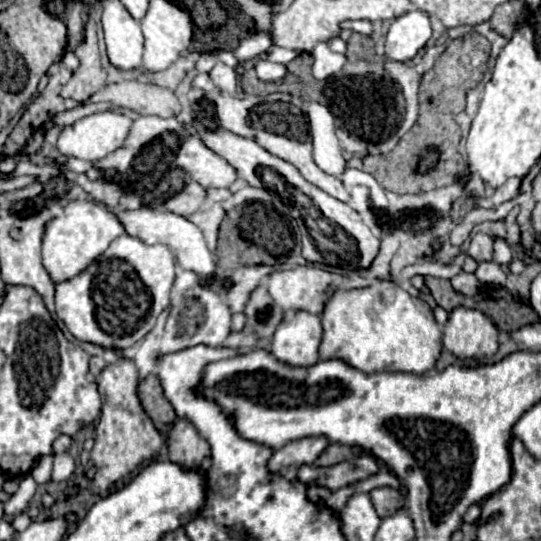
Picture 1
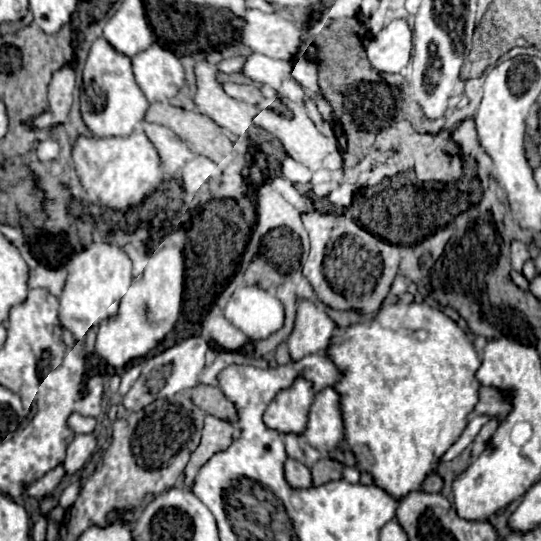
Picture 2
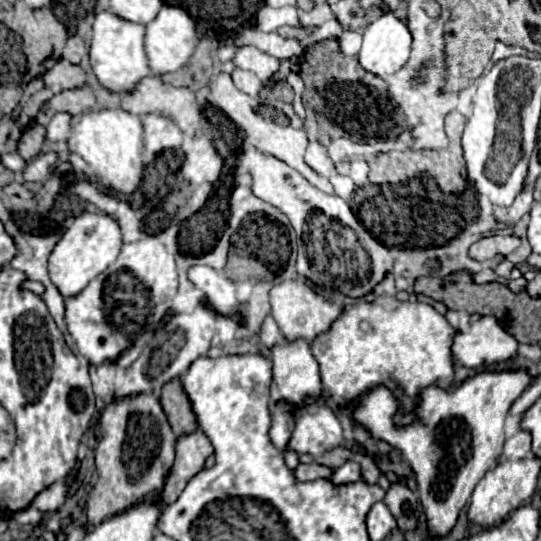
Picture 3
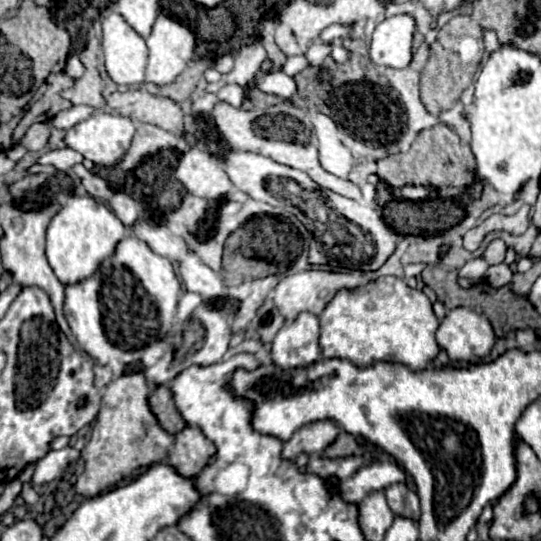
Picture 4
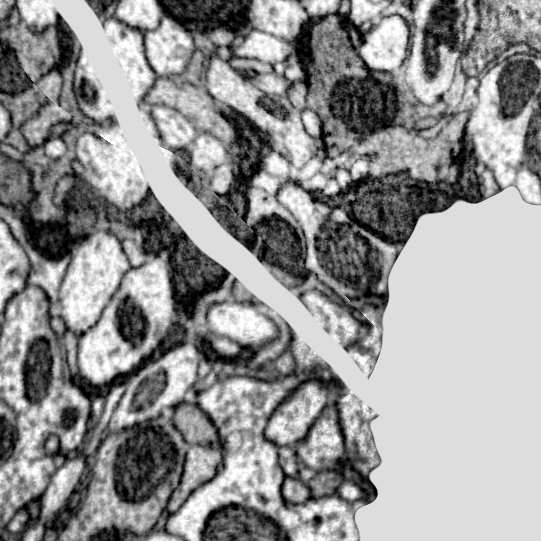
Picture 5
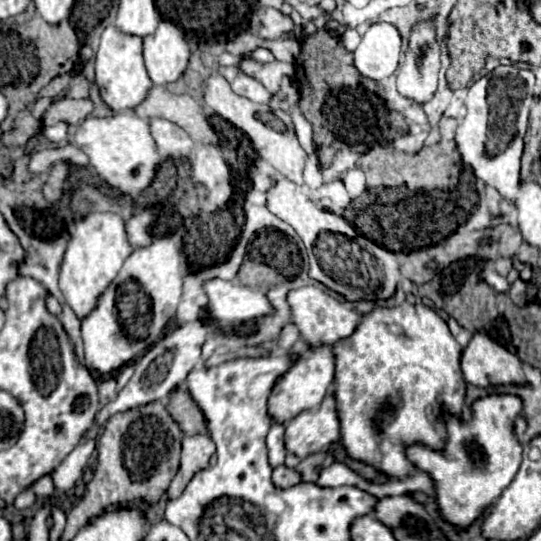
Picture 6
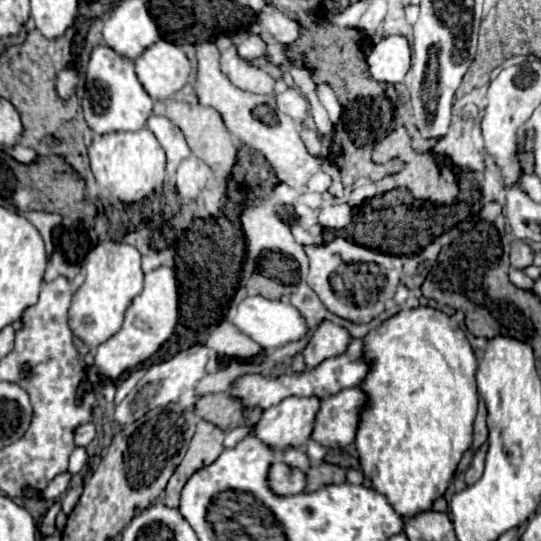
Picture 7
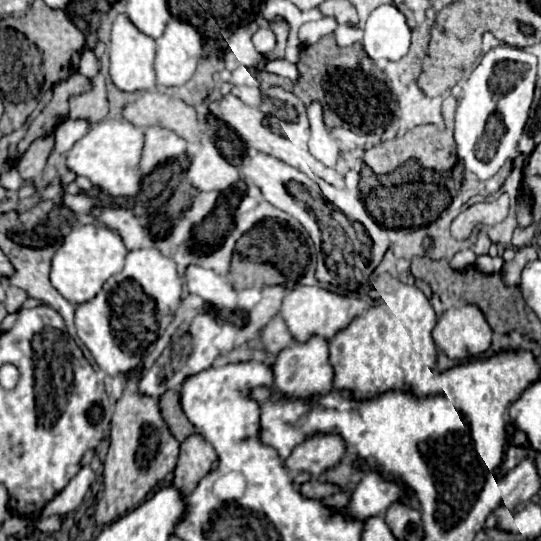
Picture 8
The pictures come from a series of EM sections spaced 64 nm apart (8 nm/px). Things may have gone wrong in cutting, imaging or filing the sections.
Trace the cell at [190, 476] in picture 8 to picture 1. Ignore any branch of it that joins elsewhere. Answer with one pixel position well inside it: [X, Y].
[186, 446]

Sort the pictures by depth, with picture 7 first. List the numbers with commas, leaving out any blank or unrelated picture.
7, 2, 5, 6, 3, 8, 4, 1

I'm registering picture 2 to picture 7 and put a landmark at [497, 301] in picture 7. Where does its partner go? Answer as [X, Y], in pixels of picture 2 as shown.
[504, 310]

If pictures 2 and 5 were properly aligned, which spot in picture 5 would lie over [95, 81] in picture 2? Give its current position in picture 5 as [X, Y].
[86, 81]

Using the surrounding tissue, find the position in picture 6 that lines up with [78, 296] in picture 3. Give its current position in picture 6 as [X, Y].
[87, 306]

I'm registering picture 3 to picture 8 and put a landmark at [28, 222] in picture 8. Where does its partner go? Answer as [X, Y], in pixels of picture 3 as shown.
[32, 204]

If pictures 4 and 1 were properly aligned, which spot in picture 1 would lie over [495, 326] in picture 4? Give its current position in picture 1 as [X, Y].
[503, 330]

